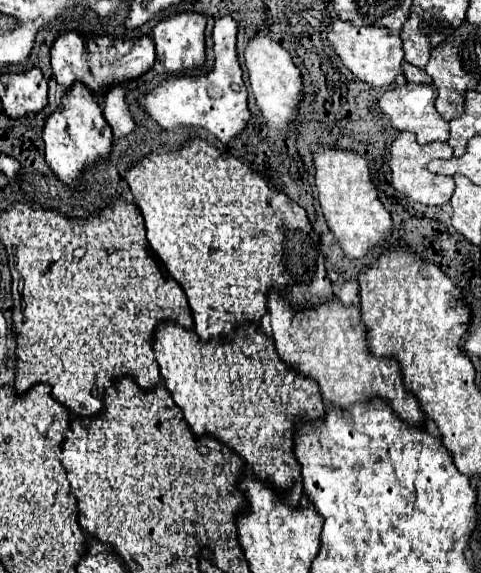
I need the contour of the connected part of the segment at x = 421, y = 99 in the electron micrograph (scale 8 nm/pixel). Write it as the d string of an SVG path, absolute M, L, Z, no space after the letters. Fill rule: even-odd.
M404 83L396 85L394 89L388 89L380 99L378 107L382 113L390 117L390 123L398 131L410 131L418 137L420 143L430 143L430 141L448 141L448 123L438 115L436 107L436 89L434 85L424 85L424 83Z

